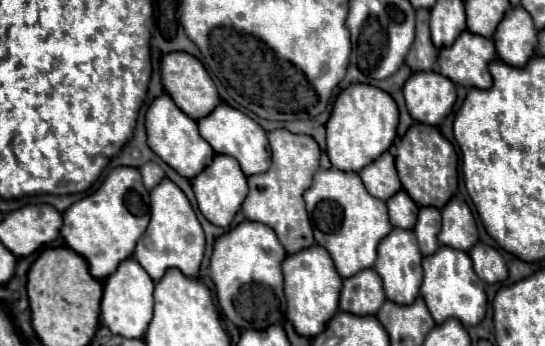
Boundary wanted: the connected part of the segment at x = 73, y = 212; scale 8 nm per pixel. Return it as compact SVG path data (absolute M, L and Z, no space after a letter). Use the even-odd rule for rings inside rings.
M119 166L115 170L109 172L109 176L105 178L105 182L99 186L97 192L81 198L79 202L71 204L65 212L63 212L63 228L61 228L61 236L65 240L65 244L75 250L77 254L81 254L87 264L89 264L89 272L95 280L103 280L107 276L111 276L119 262L127 260L133 256L135 252L135 244L141 238L141 234L145 232L149 224L149 190L143 186L141 174L137 168L129 168L129 166Z

